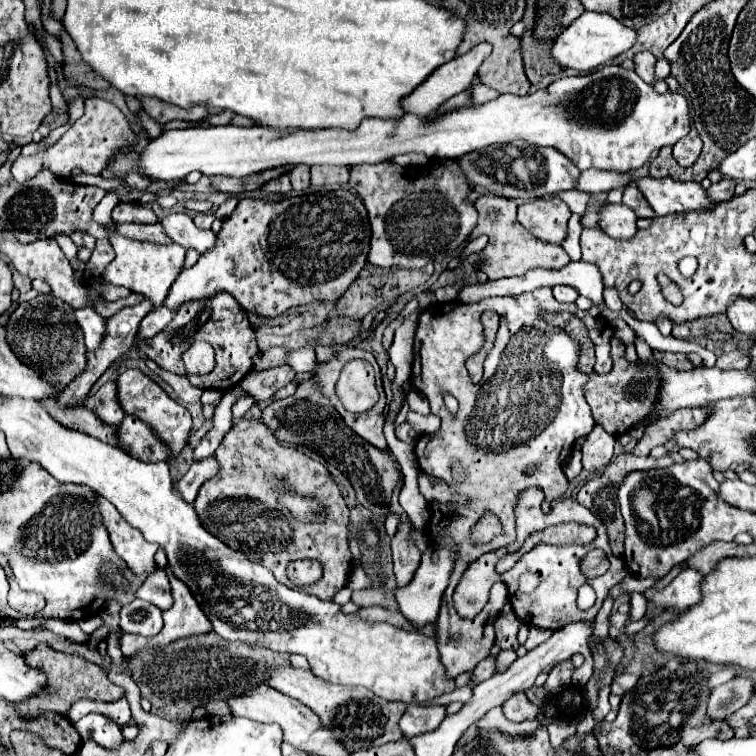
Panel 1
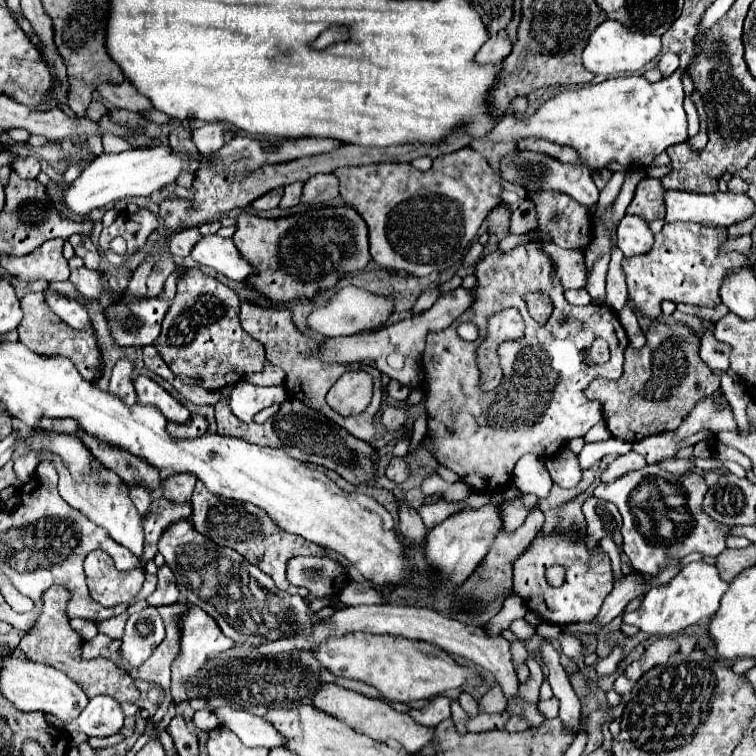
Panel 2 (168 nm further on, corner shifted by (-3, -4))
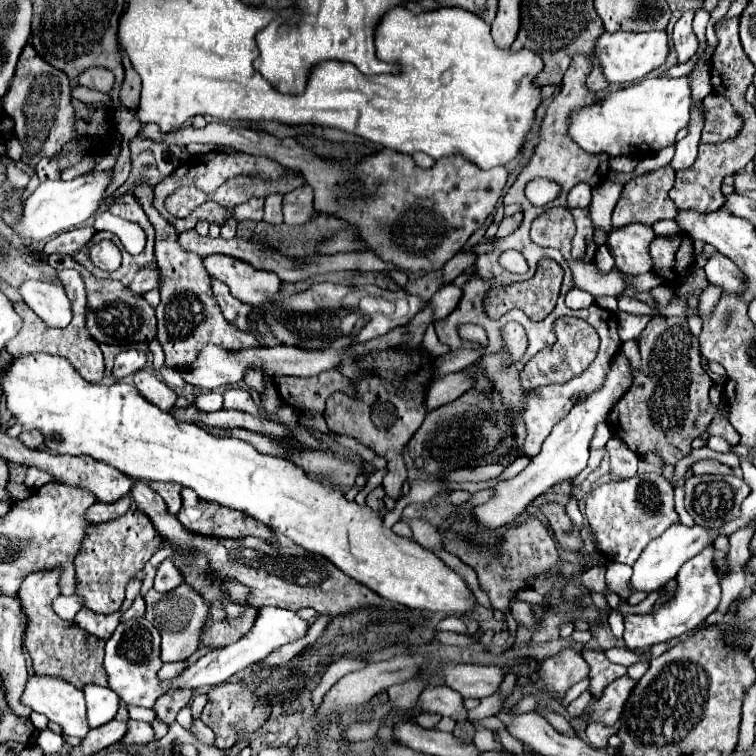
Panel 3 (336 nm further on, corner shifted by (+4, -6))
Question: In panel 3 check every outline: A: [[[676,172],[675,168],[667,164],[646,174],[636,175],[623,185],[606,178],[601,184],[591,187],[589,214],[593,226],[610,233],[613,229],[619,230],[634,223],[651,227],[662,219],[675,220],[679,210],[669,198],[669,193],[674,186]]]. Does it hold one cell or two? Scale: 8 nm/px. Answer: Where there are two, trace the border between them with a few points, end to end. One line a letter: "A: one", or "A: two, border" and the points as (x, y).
A: two, border (623, 185), (610, 216), (613, 228)

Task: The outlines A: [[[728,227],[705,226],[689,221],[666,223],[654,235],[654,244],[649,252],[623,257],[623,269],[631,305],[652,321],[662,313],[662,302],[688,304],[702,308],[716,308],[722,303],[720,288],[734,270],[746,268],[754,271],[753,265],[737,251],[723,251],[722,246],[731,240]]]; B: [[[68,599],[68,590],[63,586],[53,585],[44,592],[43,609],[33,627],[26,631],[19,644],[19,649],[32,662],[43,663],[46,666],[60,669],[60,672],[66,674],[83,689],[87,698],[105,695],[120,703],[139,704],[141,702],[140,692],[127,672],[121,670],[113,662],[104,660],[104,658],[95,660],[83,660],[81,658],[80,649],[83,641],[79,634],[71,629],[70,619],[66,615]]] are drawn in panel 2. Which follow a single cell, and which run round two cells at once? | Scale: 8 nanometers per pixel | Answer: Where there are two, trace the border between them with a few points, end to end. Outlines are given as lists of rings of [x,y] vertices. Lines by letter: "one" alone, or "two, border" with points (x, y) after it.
A: one
B: one

